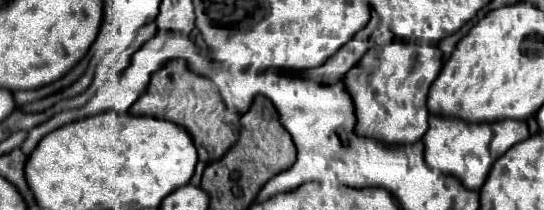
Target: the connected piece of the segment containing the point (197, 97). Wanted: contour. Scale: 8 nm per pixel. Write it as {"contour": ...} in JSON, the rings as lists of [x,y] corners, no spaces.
{"contour":[[[173,59],[173,61],[165,63],[163,69],[155,71],[151,75],[151,81],[145,91],[169,91],[169,93],[145,93],[143,95],[145,101],[133,103],[129,113],[167,119],[167,121],[181,125],[193,137],[201,161],[211,163],[211,161],[221,159],[225,155],[225,151],[237,141],[235,129],[239,129],[239,113],[233,113],[223,103],[215,83],[203,75],[193,73],[187,65],[187,61]]]}

